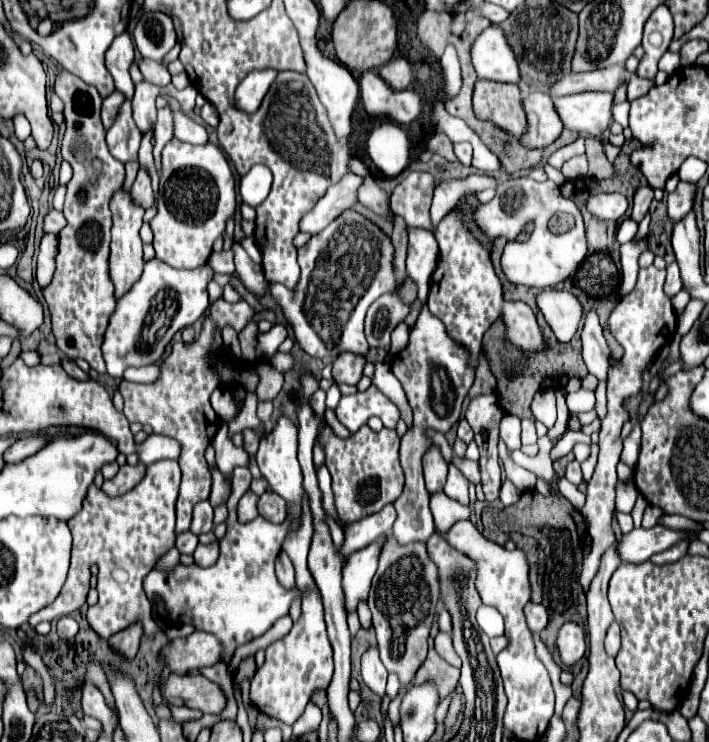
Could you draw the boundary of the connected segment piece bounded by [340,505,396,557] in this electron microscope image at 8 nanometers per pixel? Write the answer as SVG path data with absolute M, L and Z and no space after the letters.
M386 505L382 511L362 519L360 523L348 525L346 531L344 531L346 541L344 541L342 549L340 549L340 555L346 557L346 555L374 543L378 537L392 531L394 521L396 521L396 509L394 509L394 505Z

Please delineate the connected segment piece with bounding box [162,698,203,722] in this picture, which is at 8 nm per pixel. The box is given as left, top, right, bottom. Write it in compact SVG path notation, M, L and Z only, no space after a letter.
M164 698L162 699L162 702L169 707L172 712L172 717L176 722L197 720L203 716L203 713L199 710L190 709L185 706L177 707L170 705L170 703L166 703L166 701L164 701Z

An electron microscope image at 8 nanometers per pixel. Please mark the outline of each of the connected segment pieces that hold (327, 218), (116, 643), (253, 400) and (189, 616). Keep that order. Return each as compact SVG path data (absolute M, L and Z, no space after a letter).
M344 175L336 185L328 187L328 191L318 199L318 203L300 219L302 233L320 233L332 219L336 219L342 211L356 205L356 191L362 185L362 177Z
M134 623L132 627L116 633L114 637L108 639L108 645L112 651L120 653L124 659L134 659L138 645L140 645L140 637L142 637L142 627L138 623Z
M246 391L246 398L241 408L241 412L231 422L228 423L228 435L232 439L236 433L241 433L245 428L259 429L263 428L262 423L257 416L258 399L256 393Z
M236 467L232 475L232 495L226 503L228 519L226 519L226 535L218 541L220 555L212 567L182 565L172 571L152 569L146 575L146 595L152 605L162 599L166 615L170 623L186 621L192 623L198 631L212 633L222 643L222 661L230 665L236 647L250 643L252 639L266 633L276 619L288 613L294 597L300 597L298 589L286 591L274 575L274 559L276 551L282 549L282 543L288 533L286 521L276 525L264 517L256 517L250 523L238 521L238 501L248 491L252 475L246 467Z

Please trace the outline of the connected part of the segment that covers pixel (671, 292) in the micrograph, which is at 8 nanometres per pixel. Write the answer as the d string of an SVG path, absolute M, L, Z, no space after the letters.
M670 263L666 267L668 271L668 277L666 277L666 285L664 285L664 291L668 297L674 297L680 289L682 289L682 277L680 277L680 269L678 269L678 263Z

